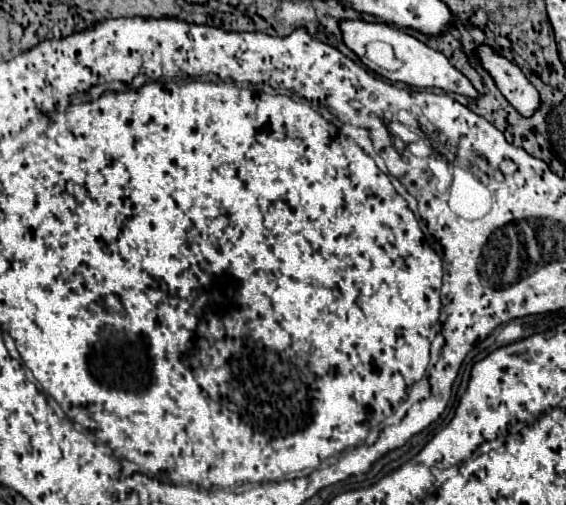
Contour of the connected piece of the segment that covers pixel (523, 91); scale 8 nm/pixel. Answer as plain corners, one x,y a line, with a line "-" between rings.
480,46
478,56
482,66
494,78
498,90
504,94
504,98
522,116
534,116
534,112
540,108
540,96
538,90
530,84
530,80
526,80
526,76
520,72
520,68
504,56
496,54
490,46

